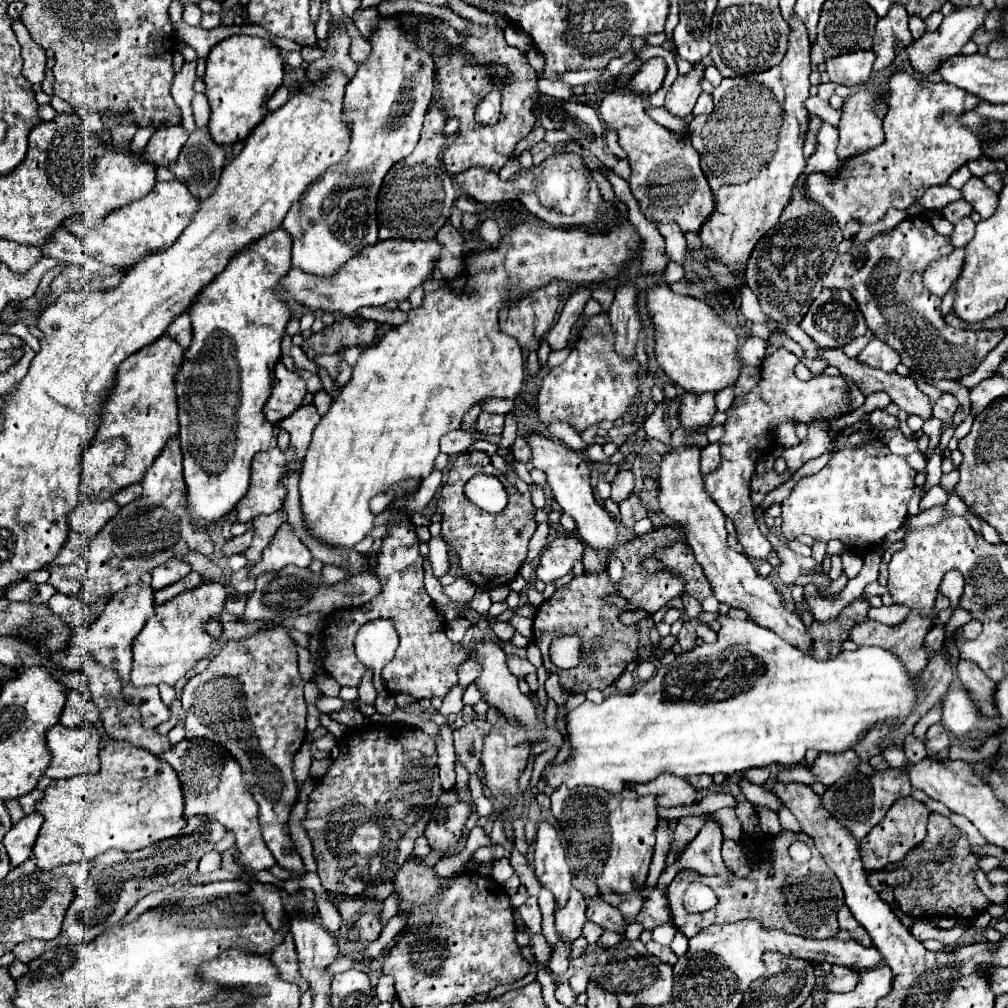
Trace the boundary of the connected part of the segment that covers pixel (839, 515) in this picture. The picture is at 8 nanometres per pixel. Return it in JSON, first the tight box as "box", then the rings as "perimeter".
{"box":[781,439,917,553],"perimeter":[[[873,439],[859,447],[839,449],[837,453],[833,453],[829,463],[821,471],[805,475],[793,485],[791,495],[781,503],[783,509],[781,533],[787,541],[797,539],[799,535],[811,535],[813,539],[821,541],[839,539],[853,553],[865,553],[869,549],[875,549],[883,543],[887,533],[897,531],[907,521],[907,503],[915,491],[913,483],[915,475],[917,473],[915,469],[909,467],[907,459],[891,453],[889,447],[879,439]]]}

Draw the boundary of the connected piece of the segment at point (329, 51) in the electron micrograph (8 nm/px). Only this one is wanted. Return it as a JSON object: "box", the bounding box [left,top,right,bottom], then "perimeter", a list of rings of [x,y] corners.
{"box":[306,31,357,82],"perimeter":[[[329,31],[327,37],[327,49],[325,49],[325,57],[317,59],[315,63],[311,63],[306,70],[309,80],[316,82],[319,80],[321,73],[329,71],[343,71],[347,81],[351,79],[351,75],[355,75],[357,63],[351,61],[349,57],[349,35],[341,33],[341,31]]]}

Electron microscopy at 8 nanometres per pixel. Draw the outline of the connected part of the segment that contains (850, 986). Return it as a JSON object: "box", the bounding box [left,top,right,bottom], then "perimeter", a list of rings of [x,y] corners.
{"box":[825,967,861,993],"perimeter":[[[833,967],[831,975],[825,975],[825,989],[833,993],[847,993],[855,989],[859,979],[861,971],[855,971],[853,967]]]}

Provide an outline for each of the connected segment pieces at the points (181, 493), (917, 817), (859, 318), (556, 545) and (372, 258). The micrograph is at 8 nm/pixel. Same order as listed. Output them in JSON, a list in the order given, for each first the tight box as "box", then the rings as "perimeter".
[{"box":[81,439,213,597],"perimeter":[[[171,439],[165,445],[163,453],[147,469],[141,485],[141,497],[131,505],[121,507],[121,511],[111,521],[107,521],[107,525],[95,537],[89,539],[89,567],[81,577],[83,589],[89,595],[111,597],[119,589],[137,583],[143,573],[187,553],[189,549],[203,555],[213,553],[213,541],[207,529],[193,527],[191,517],[187,517],[185,511],[185,483],[179,439]]]},{"box":[861,797,931,871],"perimeter":[[[901,797],[901,801],[895,801],[895,805],[887,811],[887,817],[883,817],[883,821],[875,825],[875,829],[871,829],[871,833],[861,841],[863,867],[869,871],[879,871],[889,863],[903,861],[905,855],[925,839],[929,813],[931,811],[927,809],[927,805],[915,801],[913,797]]]},{"box":[801,289,869,347],"perimeter":[[[823,289],[821,295],[815,299],[811,309],[801,321],[801,329],[817,341],[821,347],[845,347],[855,337],[863,337],[869,329],[863,319],[863,313],[857,307],[857,301],[851,297],[847,289]]]},{"box":[535,537,583,583],"perimeter":[[[577,537],[553,539],[541,553],[535,575],[537,579],[551,583],[557,577],[567,575],[577,561],[583,559],[583,543]]]},{"box":[279,239,443,315],"perimeter":[[[387,239],[365,247],[357,257],[347,261],[333,277],[319,277],[303,273],[301,269],[291,269],[279,283],[279,291],[287,291],[291,299],[329,313],[353,315],[359,307],[373,305],[381,307],[387,301],[405,301],[411,291],[421,287],[427,277],[431,277],[433,267],[439,259],[443,245],[437,239],[431,241],[407,241],[407,239]]]}]

